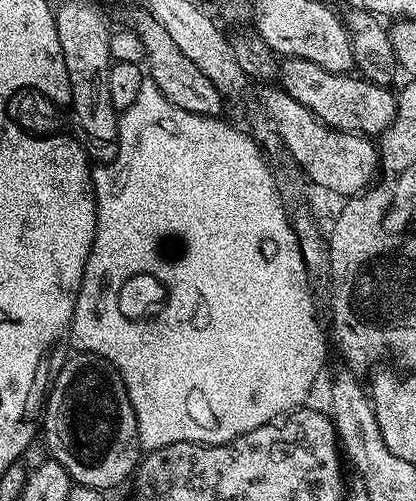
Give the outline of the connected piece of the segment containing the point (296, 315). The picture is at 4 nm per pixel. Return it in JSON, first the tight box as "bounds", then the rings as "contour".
{"bounds":[70,80,330,452],"contour":[[[145,80],[142,92],[138,92],[138,100],[123,110],[119,119],[120,132],[114,143],[117,150],[112,163],[109,166],[97,165],[92,171],[92,188],[96,192],[96,235],[86,260],[70,327],[70,338],[76,341],[75,349],[105,358],[120,373],[138,424],[136,438],[144,452],[179,442],[203,442],[205,446],[217,446],[301,409],[307,403],[304,401],[308,393],[316,386],[316,377],[328,358],[330,344],[316,315],[316,302],[312,299],[312,286],[308,283],[310,271],[302,260],[300,241],[296,238],[289,211],[284,211],[286,200],[280,195],[277,175],[272,175],[269,159],[259,143],[250,133],[219,122],[219,117],[207,118],[174,108],[174,104],[162,96],[158,84],[150,80]]]}

